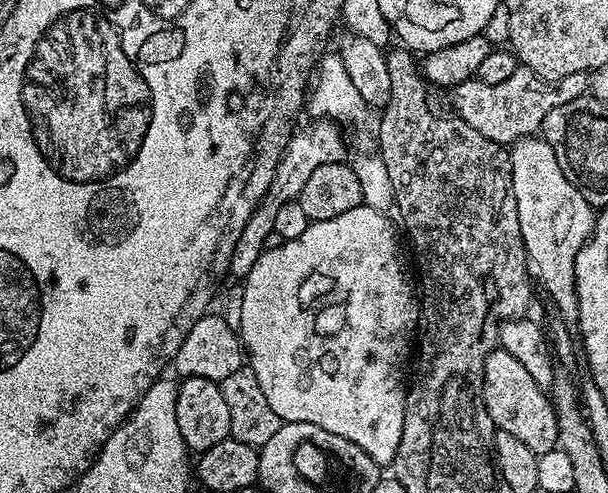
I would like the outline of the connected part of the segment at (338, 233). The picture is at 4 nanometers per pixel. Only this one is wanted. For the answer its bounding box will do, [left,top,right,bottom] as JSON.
[237,207,419,469]

